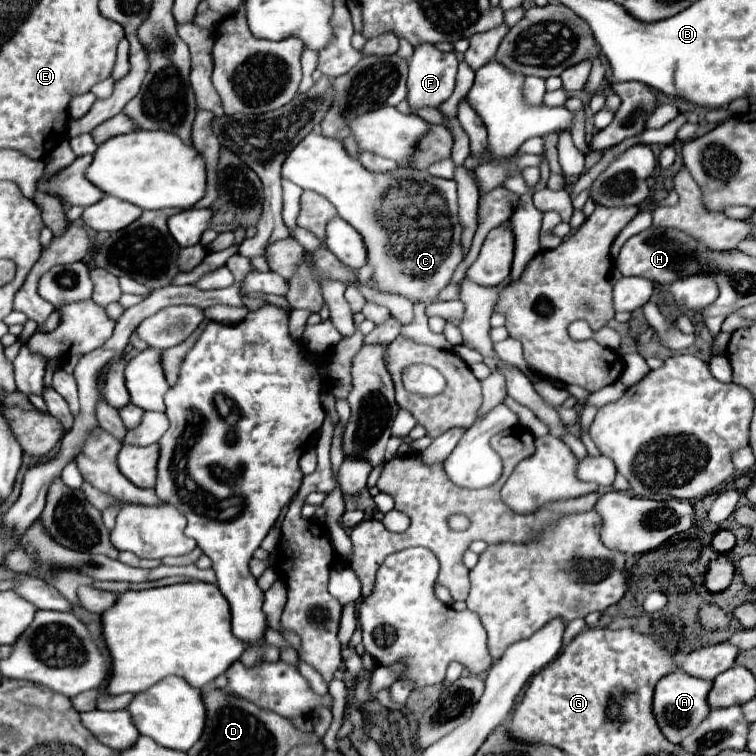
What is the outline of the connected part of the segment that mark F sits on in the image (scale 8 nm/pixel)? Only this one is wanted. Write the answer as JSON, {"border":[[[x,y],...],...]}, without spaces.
{"border":[[[420,44],[414,48],[414,54],[410,58],[410,74],[408,74],[408,104],[410,110],[416,112],[420,108],[438,108],[442,102],[452,96],[454,90],[454,78],[456,78],[456,68],[458,68],[458,58],[454,52],[440,52],[434,48],[434,44]]]}

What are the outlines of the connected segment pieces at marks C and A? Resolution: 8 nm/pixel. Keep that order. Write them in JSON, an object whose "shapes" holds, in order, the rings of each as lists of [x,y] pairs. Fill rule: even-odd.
{"shapes":[[[[308,134],[284,160],[282,164],[282,178],[298,184],[304,190],[314,190],[322,194],[334,208],[338,210],[340,218],[350,222],[362,236],[368,246],[368,264],[374,266],[374,280],[382,290],[390,290],[400,294],[412,302],[426,302],[430,304],[436,294],[450,284],[456,266],[464,258],[462,250],[462,224],[458,216],[458,192],[454,180],[434,178],[426,170],[408,170],[398,168],[386,174],[372,174],[368,172],[356,158],[348,156],[342,148],[340,140]]],[[[674,670],[670,674],[666,674],[654,690],[654,702],[652,702],[652,712],[654,718],[664,734],[666,740],[678,744],[682,742],[702,720],[704,716],[708,716],[710,708],[706,702],[706,696],[712,688],[712,682],[708,680],[700,680],[700,678],[692,678],[688,674],[684,674],[682,670]]]]}

